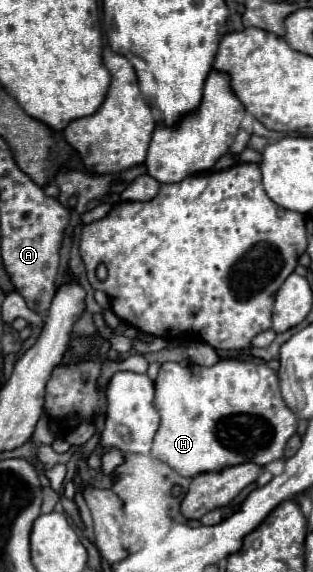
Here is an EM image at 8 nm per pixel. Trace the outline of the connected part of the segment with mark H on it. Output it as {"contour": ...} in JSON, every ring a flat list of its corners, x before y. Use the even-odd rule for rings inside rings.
{"contour":[[219,360,205,368,199,364,179,366,177,362,165,362,155,380,155,408,161,414,161,426,155,434,151,456,189,478,203,472,221,472,223,468,247,462,265,468,283,458,289,436,297,432,297,416,285,404,279,390,279,378,267,364]]}

